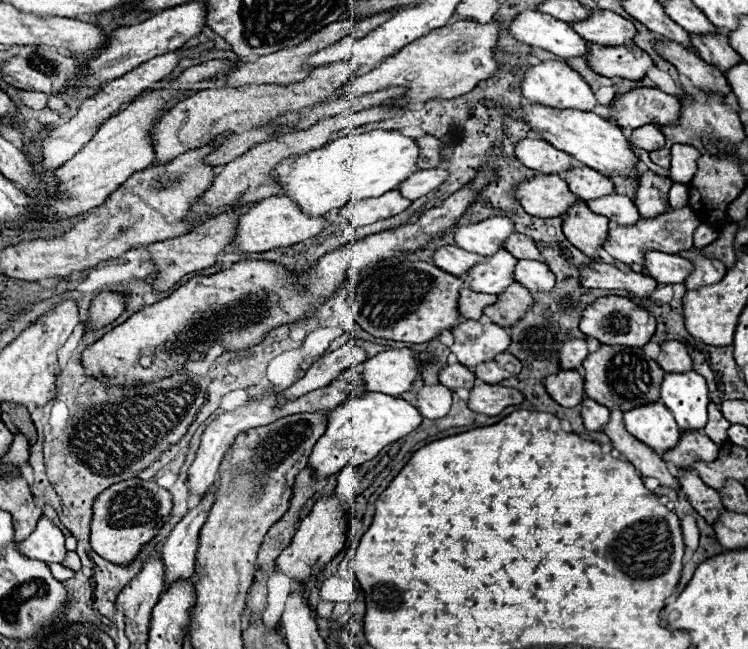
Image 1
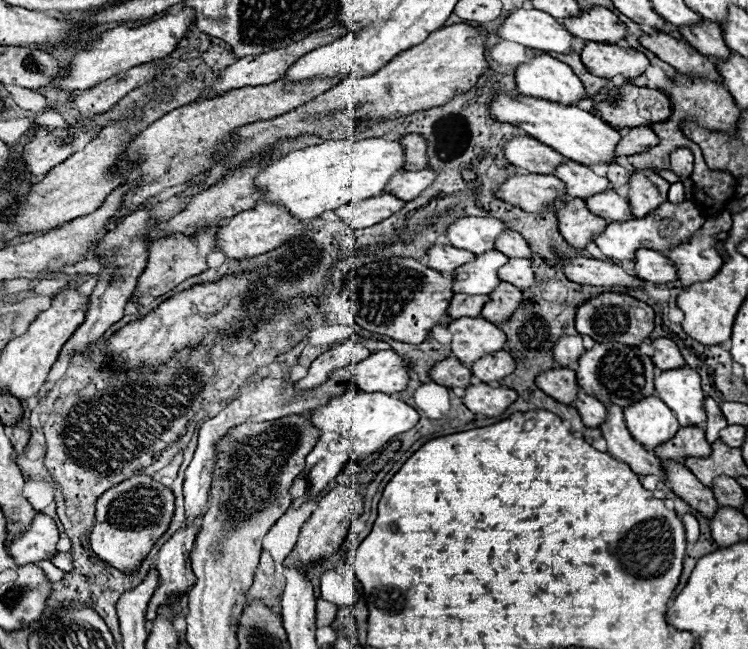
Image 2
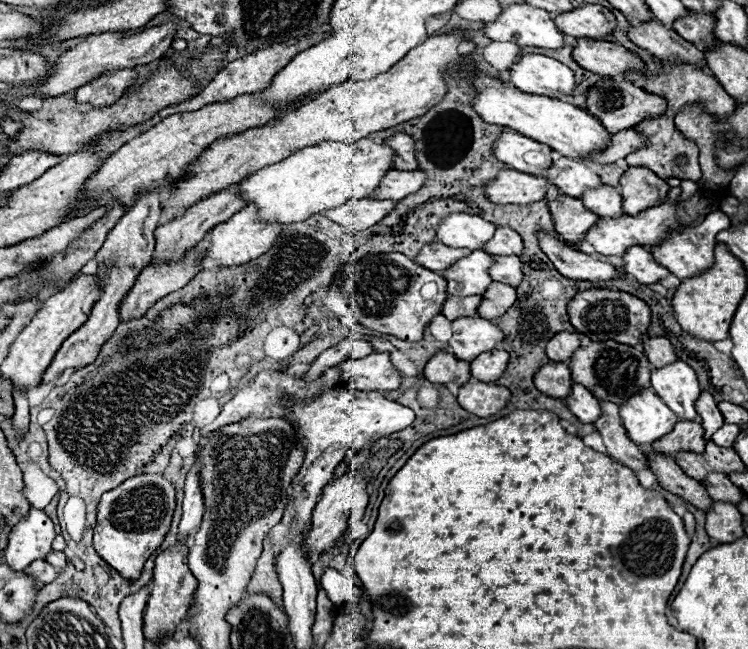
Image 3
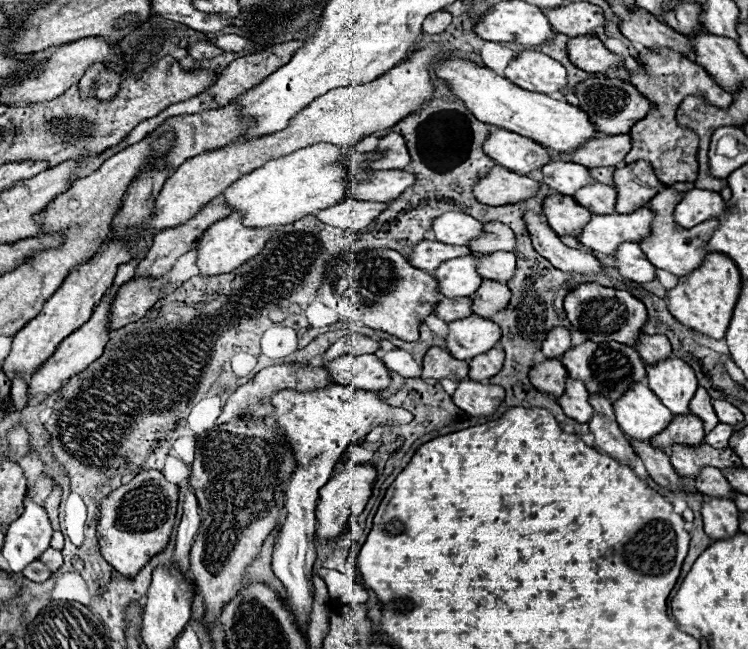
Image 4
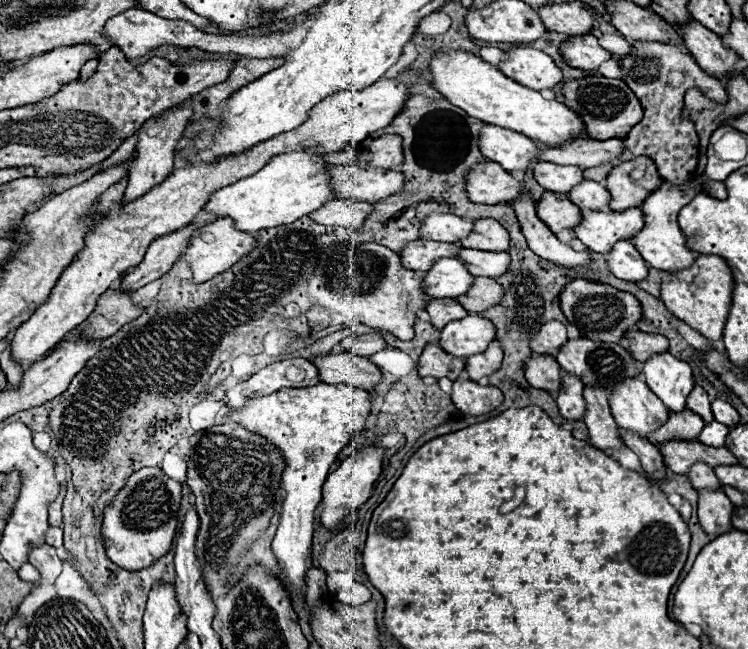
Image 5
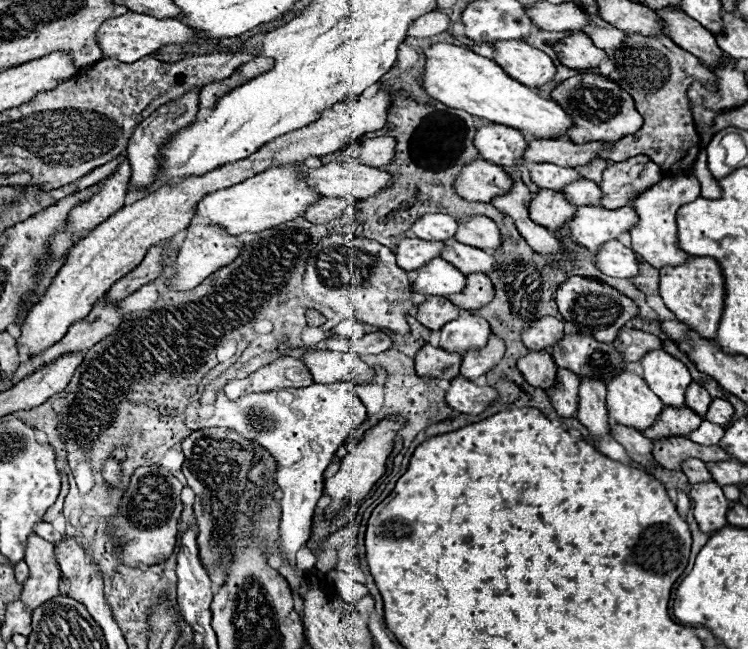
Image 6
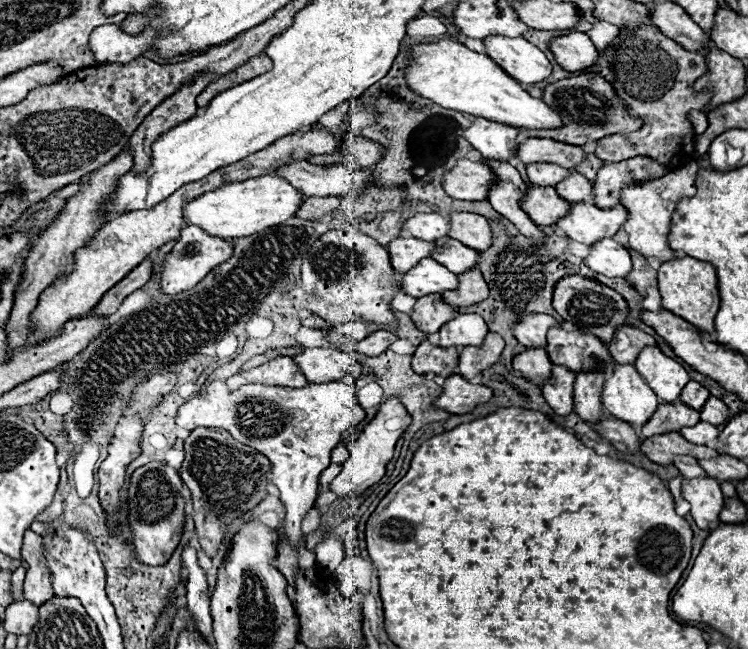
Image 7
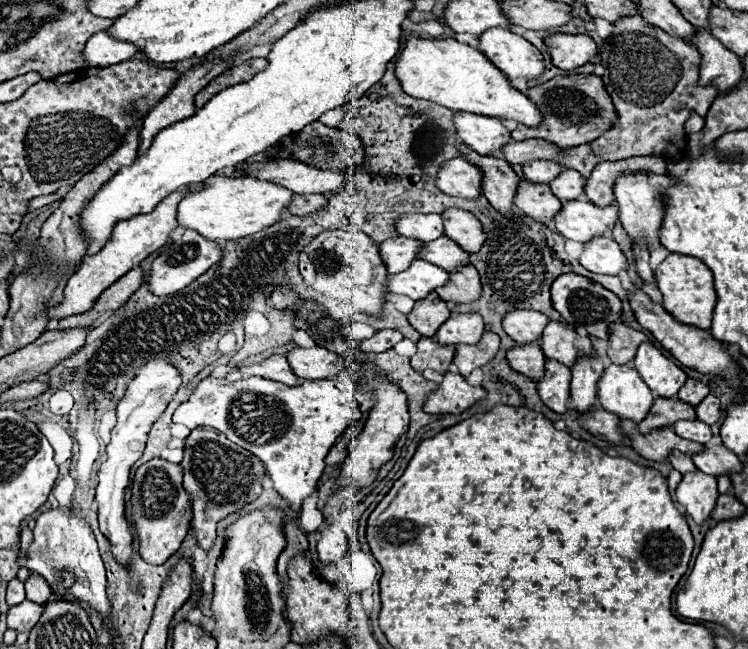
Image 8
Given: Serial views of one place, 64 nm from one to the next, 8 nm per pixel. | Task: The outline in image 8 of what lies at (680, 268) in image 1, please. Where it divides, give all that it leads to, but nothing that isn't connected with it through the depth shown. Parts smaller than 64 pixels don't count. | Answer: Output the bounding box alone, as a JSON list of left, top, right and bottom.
[580,238,628,276]

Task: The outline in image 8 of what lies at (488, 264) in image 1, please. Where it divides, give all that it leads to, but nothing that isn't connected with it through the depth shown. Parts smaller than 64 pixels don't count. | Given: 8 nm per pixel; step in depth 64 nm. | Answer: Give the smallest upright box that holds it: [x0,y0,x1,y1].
[386,260,450,300]

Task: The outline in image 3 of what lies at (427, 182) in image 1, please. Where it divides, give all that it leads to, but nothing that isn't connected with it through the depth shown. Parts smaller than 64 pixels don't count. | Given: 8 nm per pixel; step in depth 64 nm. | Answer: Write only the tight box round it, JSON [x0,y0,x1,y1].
[372,170,426,200]

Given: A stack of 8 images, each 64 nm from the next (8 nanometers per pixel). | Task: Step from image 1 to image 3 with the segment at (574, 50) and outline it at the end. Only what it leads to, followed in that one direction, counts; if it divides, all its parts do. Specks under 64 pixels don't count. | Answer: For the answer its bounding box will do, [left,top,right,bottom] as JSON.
[486,4,564,50]

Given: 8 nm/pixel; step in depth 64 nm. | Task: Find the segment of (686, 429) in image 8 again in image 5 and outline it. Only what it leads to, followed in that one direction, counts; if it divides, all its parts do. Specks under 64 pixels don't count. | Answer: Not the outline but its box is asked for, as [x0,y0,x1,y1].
[698,422,730,448]

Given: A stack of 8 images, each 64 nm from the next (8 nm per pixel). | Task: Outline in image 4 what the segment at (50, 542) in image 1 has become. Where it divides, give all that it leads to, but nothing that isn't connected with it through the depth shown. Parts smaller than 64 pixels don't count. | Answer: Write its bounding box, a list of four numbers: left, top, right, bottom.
[2,496,52,572]

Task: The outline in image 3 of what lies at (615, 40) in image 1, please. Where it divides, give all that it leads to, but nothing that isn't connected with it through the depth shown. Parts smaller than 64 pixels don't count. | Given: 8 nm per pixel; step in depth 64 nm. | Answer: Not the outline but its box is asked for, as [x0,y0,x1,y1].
[552,4,618,40]

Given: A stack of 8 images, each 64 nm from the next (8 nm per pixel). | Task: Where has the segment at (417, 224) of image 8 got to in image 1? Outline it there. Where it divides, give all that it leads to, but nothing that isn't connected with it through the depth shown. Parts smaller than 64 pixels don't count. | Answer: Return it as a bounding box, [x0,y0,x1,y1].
[454,216,516,256]

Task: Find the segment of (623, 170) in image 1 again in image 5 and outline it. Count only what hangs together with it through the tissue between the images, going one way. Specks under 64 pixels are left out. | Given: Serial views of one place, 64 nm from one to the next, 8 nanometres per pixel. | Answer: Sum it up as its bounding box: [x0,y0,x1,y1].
[430,48,584,146]

